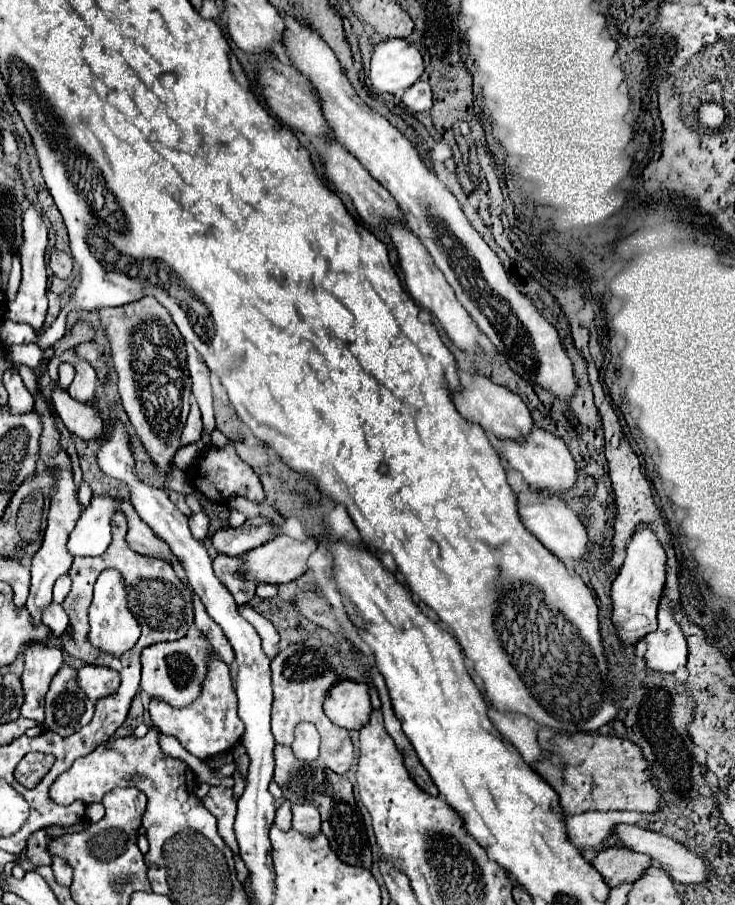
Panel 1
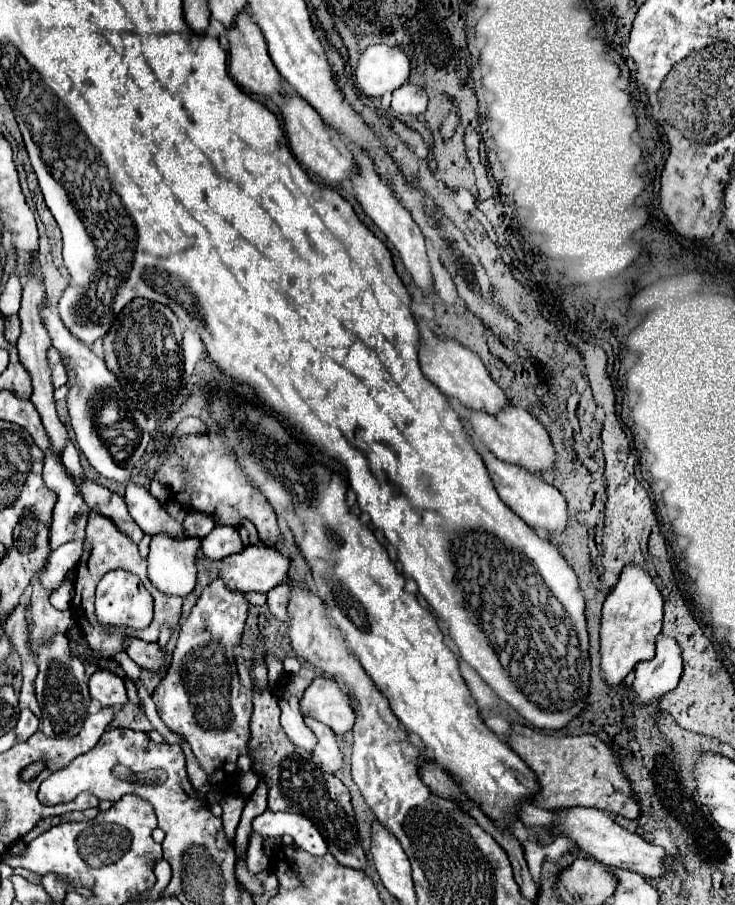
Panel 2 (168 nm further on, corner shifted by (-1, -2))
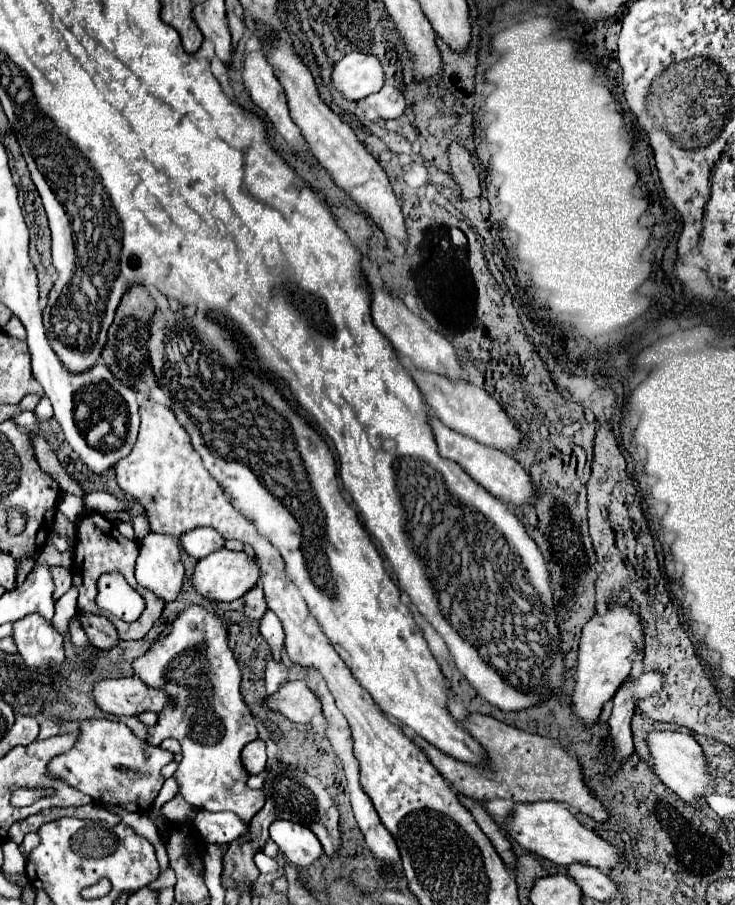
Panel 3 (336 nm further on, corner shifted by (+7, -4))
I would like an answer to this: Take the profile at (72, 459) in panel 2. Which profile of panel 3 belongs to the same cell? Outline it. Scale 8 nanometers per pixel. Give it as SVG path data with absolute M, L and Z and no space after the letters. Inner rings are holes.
M19 412L19 414L15 414L15 418L13 418L13 422L17 424L17 426L21 426L23 430L27 430L27 432L35 432L35 430L39 430L39 426L37 426L37 416L33 414L33 412Z

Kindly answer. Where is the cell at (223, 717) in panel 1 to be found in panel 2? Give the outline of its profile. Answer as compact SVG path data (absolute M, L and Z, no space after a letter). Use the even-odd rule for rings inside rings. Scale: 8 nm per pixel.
M215 578L181 624L169 670L151 696L161 720L189 742L217 792L223 792L227 780L235 778L235 762L241 754L247 754L253 702L241 692L233 656L233 648L243 634L247 608L249 602L243 592L229 590L221 578Z

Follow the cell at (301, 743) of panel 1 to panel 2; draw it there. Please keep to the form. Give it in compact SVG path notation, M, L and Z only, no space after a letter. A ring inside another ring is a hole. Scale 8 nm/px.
M287 698L279 706L281 706L281 726L283 726L285 734L289 736L289 740L295 746L299 746L299 748L303 748L307 752L313 752L313 746L315 746L317 738L313 736L309 726L303 722L303 714L299 710L299 702Z

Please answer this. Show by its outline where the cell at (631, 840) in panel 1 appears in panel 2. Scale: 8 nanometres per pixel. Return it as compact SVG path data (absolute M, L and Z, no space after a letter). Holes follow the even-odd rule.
M577 806L577 808L557 812L557 814L559 814L559 822L557 822L555 832L557 834L567 834L579 848L589 852L595 860L599 860L607 866L613 866L613 868L625 868L625 870L631 870L631 872L639 872L647 878L659 878L659 876L667 874L665 850L661 846L645 842L641 836L637 836L629 830L625 830L615 820L611 820L607 812Z

